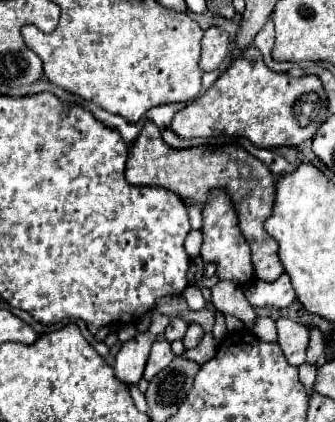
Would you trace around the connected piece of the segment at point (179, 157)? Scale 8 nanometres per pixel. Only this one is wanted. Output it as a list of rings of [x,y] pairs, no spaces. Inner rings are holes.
[[[146,121],[142,133],[130,147],[126,161],[126,181],[132,185],[160,185],[192,203],[204,203],[210,189],[224,187],[238,211],[240,231],[252,249],[256,277],[260,281],[274,281],[274,277],[282,275],[284,269],[278,259],[278,245],[272,237],[266,237],[264,231],[264,221],[270,217],[274,203],[274,177],[270,175],[268,167],[260,159],[252,157],[244,147],[220,145],[214,147],[214,155],[212,151],[206,153],[204,147],[170,149],[170,145],[162,141],[160,129],[154,125],[154,121]]]

